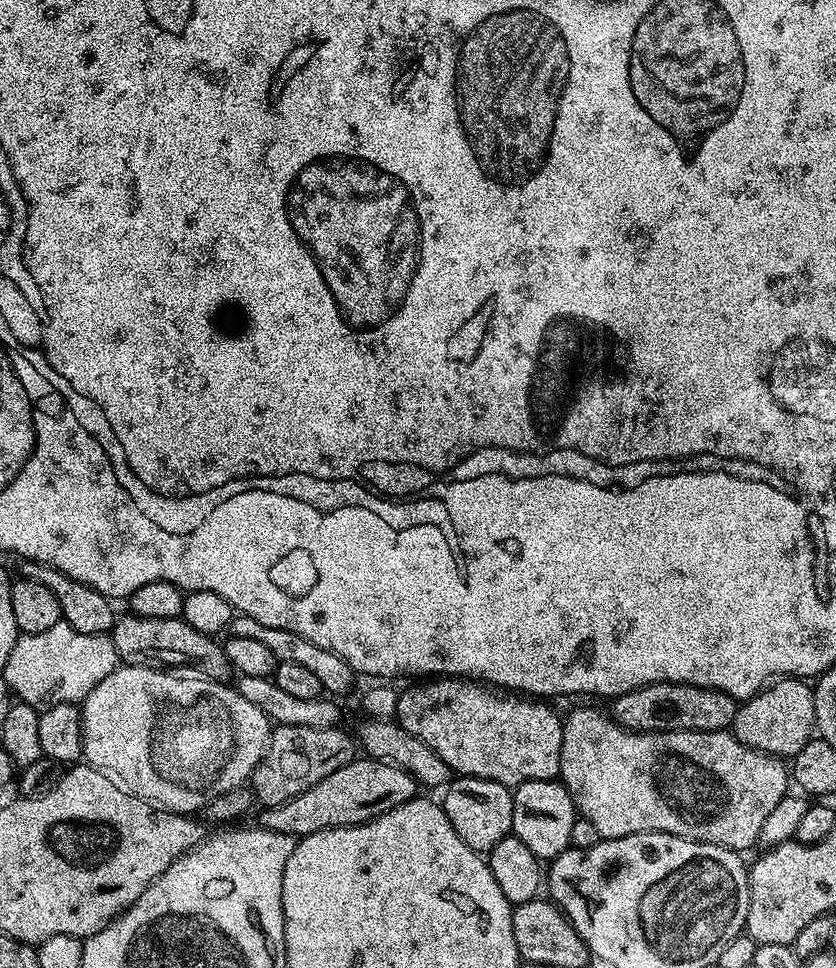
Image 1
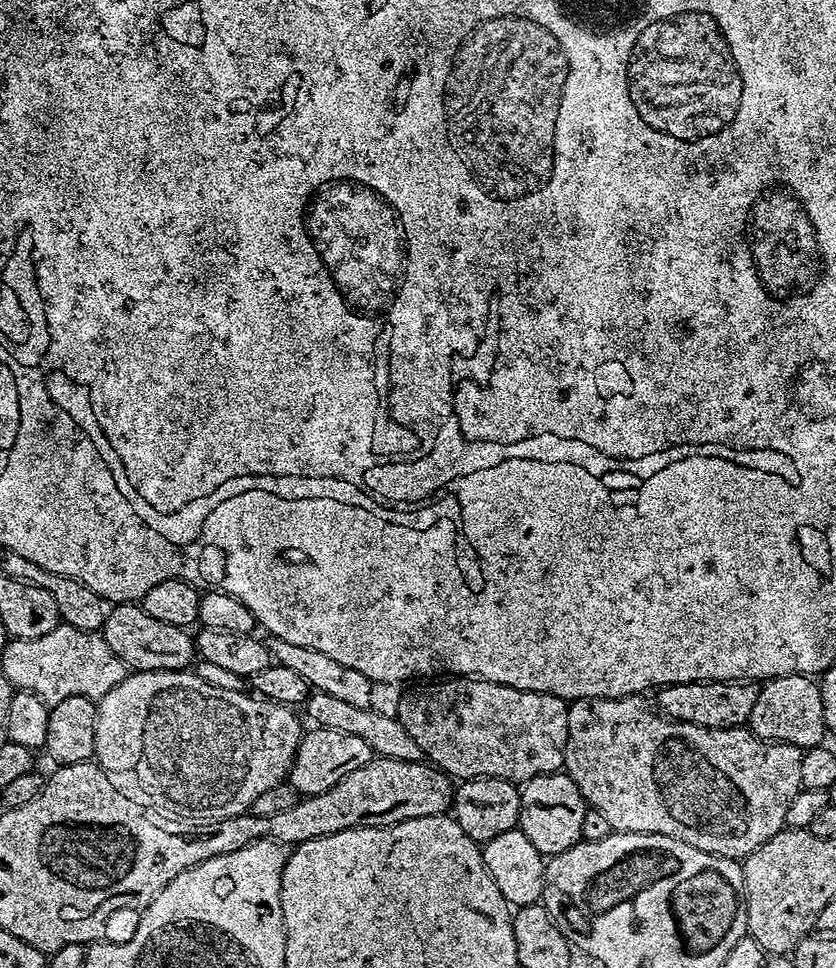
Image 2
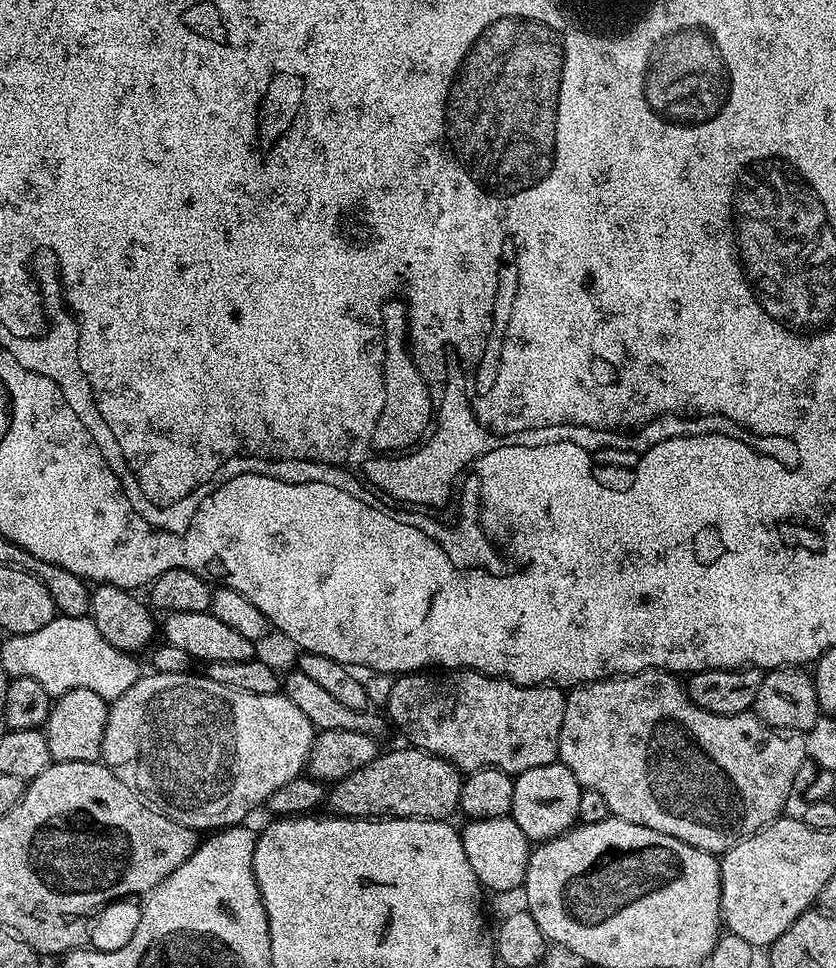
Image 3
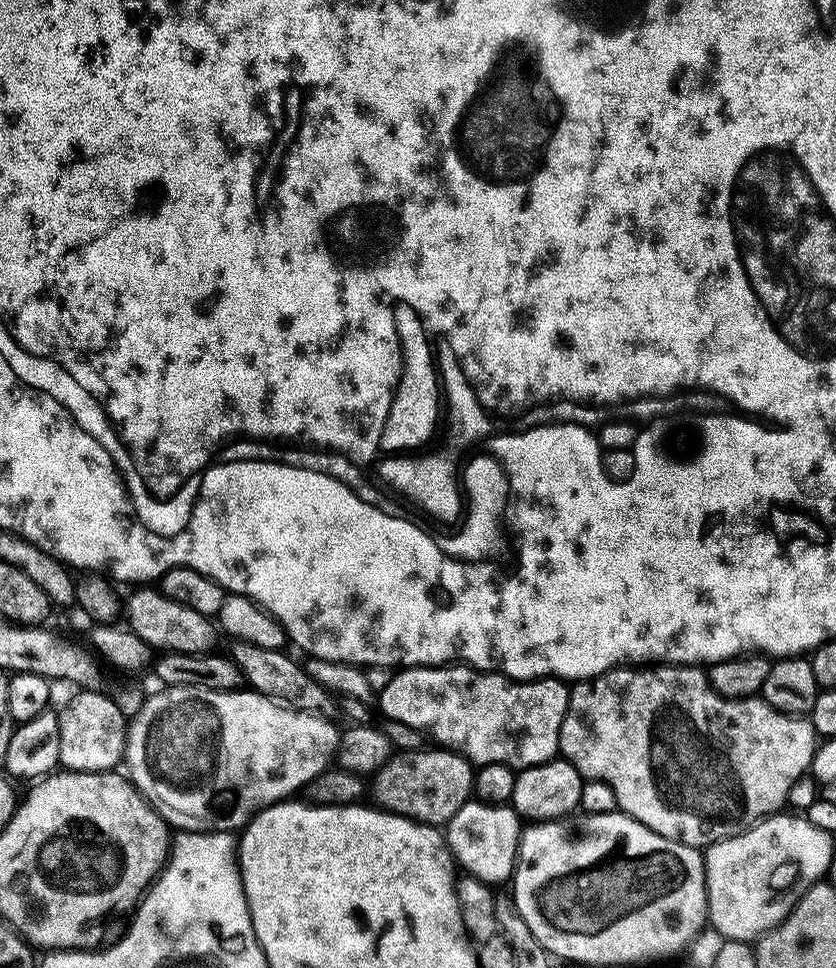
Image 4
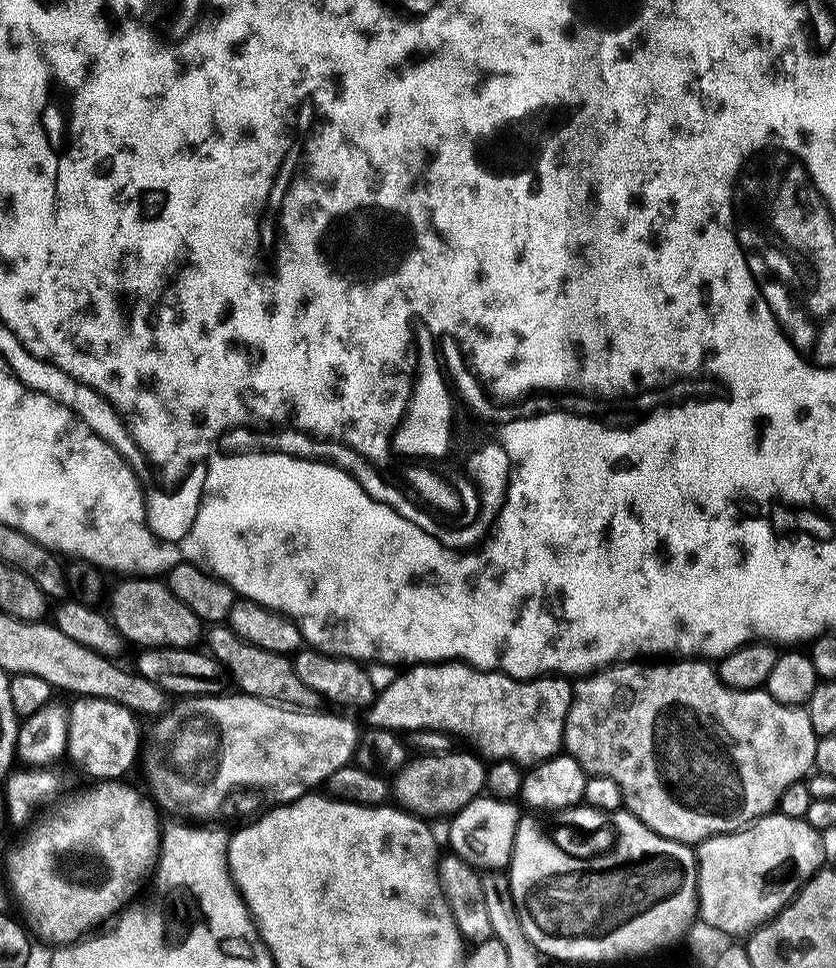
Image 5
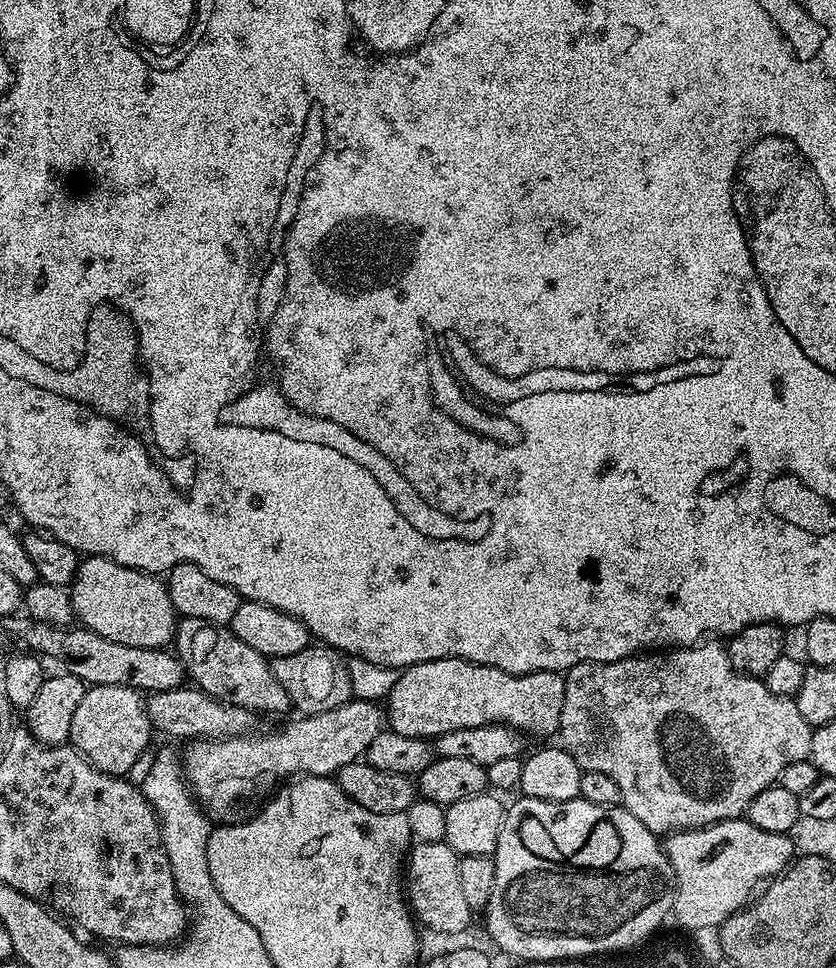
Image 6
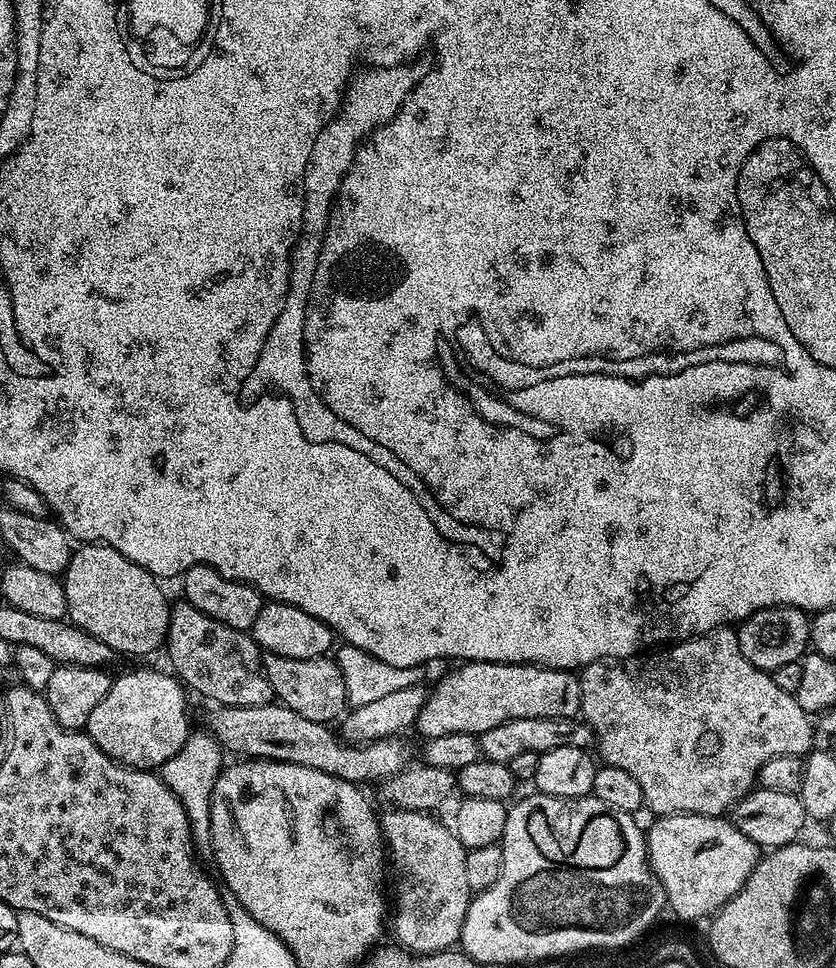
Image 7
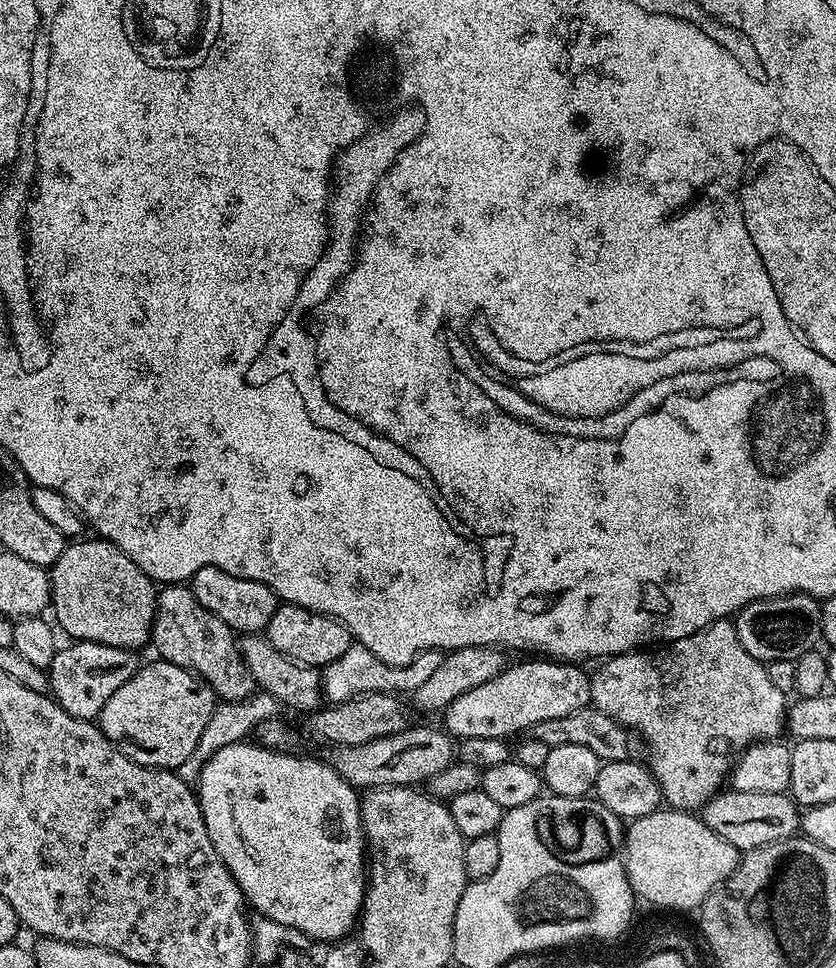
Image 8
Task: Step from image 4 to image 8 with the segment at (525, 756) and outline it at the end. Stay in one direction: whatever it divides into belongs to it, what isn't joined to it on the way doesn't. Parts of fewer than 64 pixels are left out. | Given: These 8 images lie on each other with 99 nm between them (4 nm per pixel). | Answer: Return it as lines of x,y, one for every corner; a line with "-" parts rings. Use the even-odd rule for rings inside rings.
532,658
525,664
505,667
490,682
458,694
454,702
443,709
443,727
453,738
512,738
515,732
527,733
536,724
552,718
565,718
589,707
592,682
583,667
572,662
557,662
551,658

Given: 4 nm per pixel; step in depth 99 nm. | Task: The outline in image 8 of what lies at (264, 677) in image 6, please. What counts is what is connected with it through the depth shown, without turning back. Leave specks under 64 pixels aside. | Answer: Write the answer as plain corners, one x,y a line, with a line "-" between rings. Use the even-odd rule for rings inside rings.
183,583
159,589
150,644
156,647
155,655
159,659
182,666
187,672
205,680
221,701
238,702
257,691
254,678
240,653
237,633
226,626
222,618
214,618
214,614
194,598
191,587

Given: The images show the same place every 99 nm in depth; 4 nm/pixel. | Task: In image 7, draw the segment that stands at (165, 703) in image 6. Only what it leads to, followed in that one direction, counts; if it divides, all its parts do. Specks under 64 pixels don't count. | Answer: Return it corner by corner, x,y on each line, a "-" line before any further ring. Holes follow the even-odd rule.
279,702
262,706
216,706
211,710
207,731
216,737
225,753
237,752
235,755
240,758
310,766
357,786
398,774
414,760
407,735
387,736
370,744
353,744
337,735
329,725
310,722
310,718
294,714
294,710

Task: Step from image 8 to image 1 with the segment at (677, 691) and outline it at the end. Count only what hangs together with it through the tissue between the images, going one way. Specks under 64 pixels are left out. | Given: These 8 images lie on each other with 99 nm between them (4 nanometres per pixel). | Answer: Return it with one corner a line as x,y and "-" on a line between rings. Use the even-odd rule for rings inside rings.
576,708
567,717
563,717
564,737
562,738
562,754
560,755
560,774
564,788
576,804
577,813
583,819
594,822
598,834
605,840
617,840
630,834
643,832
665,832
671,836
681,836
687,840
701,840
707,844
721,844
724,848
745,850
755,845
759,831
770,815
770,810
783,800
790,792
790,772
783,759
768,756
764,752
754,750
733,736
731,731
723,732
631,732
612,719
607,711
599,712
596,708

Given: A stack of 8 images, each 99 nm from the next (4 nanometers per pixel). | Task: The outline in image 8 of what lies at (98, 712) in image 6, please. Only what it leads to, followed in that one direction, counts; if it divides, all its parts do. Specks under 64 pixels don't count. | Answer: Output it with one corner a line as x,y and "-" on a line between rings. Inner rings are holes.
159,658
153,661
153,664
145,663
140,667
134,678
126,682
126,686
118,686
118,690
110,694
106,706
102,706
98,723
102,734
106,734
112,747
126,754
126,758
142,766
178,770
184,765
186,758
194,754
198,738
202,738
202,730
206,730
206,722
210,722
210,714
214,714
218,697
205,680
201,680
192,672
187,672
182,666
174,666

